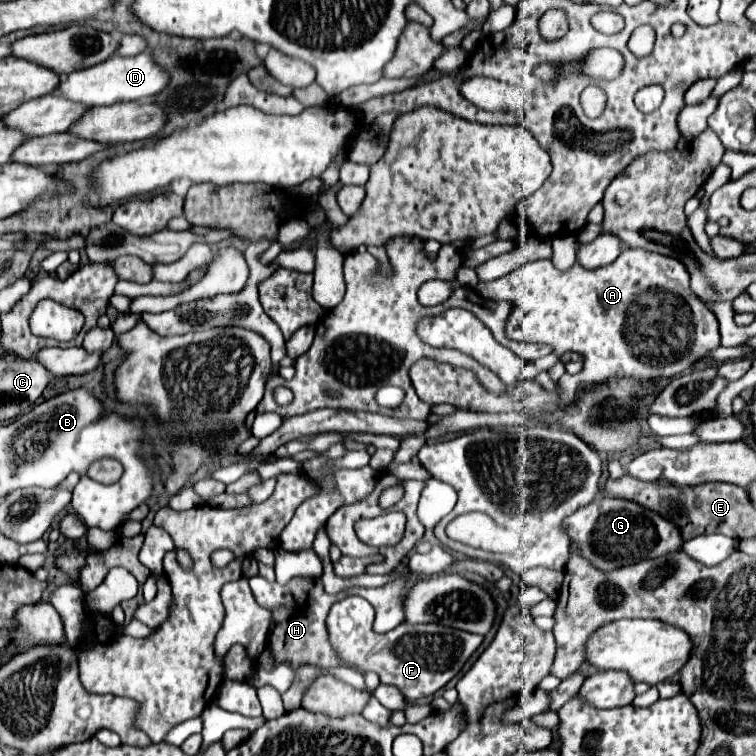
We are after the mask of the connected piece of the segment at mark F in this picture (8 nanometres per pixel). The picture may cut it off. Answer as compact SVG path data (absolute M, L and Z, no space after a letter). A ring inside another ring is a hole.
M347 596L335 602L327 616L327 630L331 644L343 660L357 666L363 672L377 672L383 684L397 686L407 700L419 700L433 696L441 690L469 660L469 656L481 646L483 636L465 630L447 628L441 624L409 624L403 622L387 634L377 634L367 622L367 600L361 596Z

